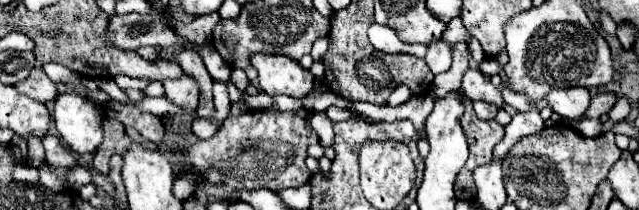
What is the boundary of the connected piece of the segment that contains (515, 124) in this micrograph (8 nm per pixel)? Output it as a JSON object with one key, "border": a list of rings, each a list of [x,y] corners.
{"border":[[[532,108],[524,114],[518,114],[512,118],[512,122],[506,126],[506,134],[502,138],[500,144],[496,144],[496,150],[492,150],[492,160],[502,160],[508,150],[514,146],[514,142],[522,136],[528,136],[528,134],[534,134],[534,132],[540,132],[544,127],[544,120],[541,118],[538,110]]]}

